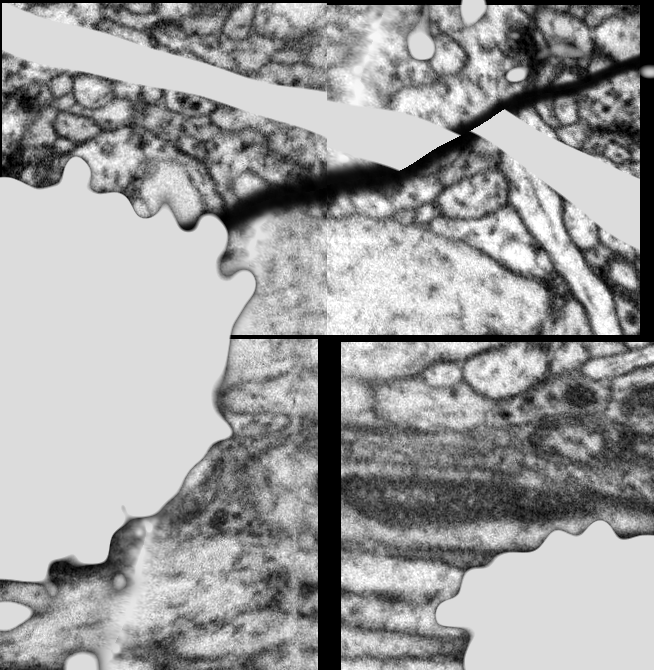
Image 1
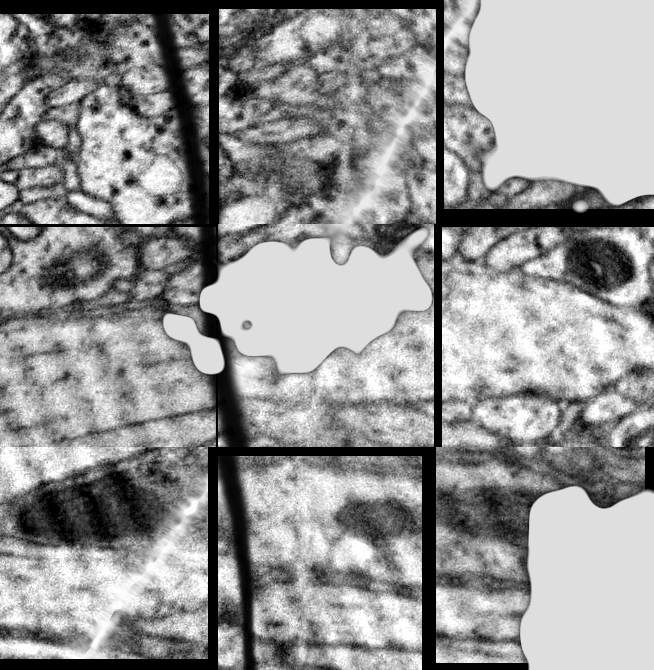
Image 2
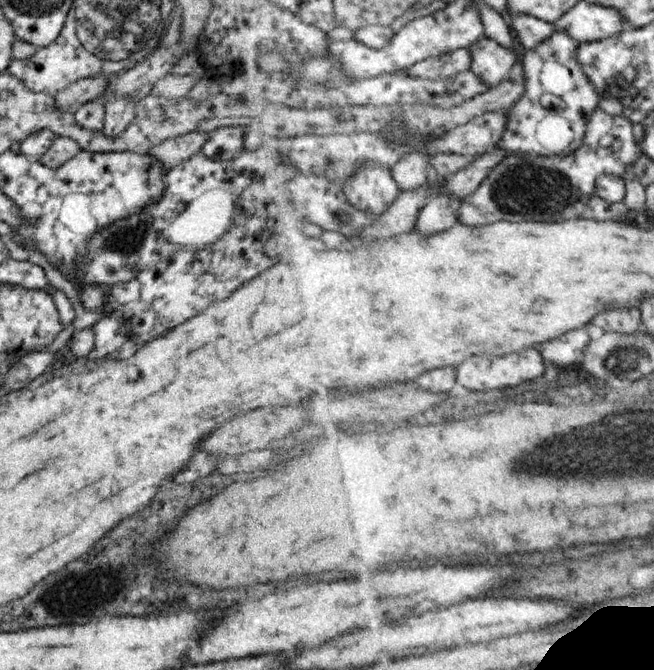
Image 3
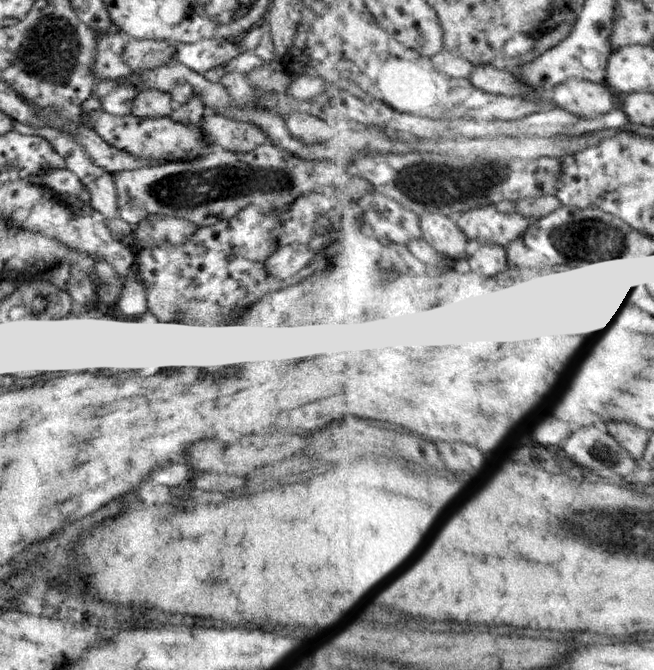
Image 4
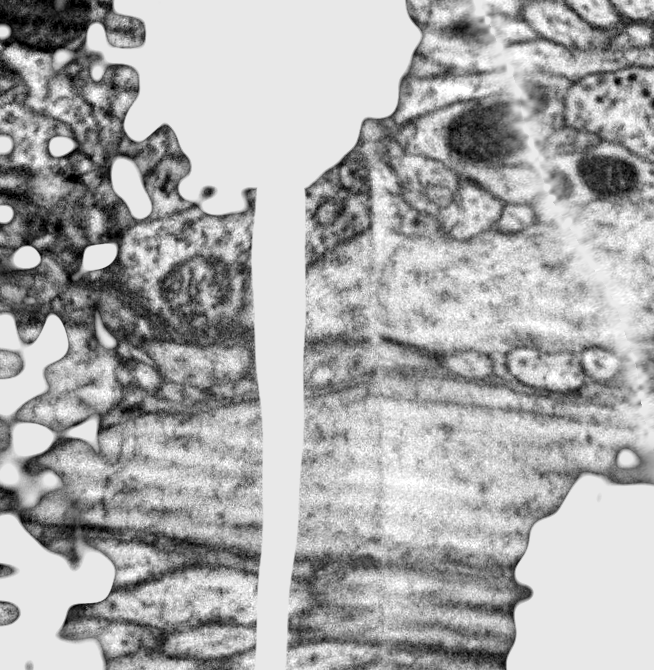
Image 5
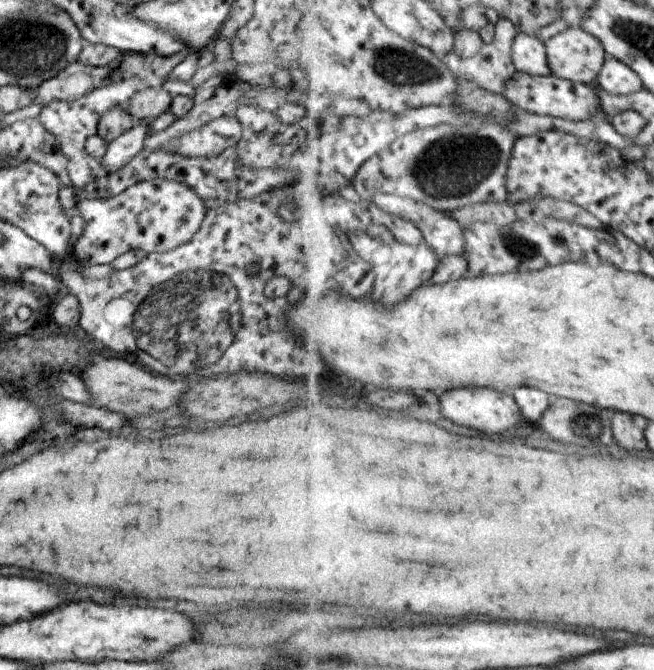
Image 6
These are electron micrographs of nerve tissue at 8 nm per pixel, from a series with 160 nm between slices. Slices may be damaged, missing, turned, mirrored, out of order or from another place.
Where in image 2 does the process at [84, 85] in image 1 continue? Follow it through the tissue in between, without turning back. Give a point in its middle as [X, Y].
[152, 79]

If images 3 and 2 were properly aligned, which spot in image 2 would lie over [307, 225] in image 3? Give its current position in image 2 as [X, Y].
[363, 226]

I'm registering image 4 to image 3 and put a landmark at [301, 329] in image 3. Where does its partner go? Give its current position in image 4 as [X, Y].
[340, 360]

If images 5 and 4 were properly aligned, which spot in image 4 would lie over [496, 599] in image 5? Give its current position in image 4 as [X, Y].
[444, 667]

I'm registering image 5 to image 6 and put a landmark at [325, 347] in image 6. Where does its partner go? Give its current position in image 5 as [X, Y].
[389, 312]

